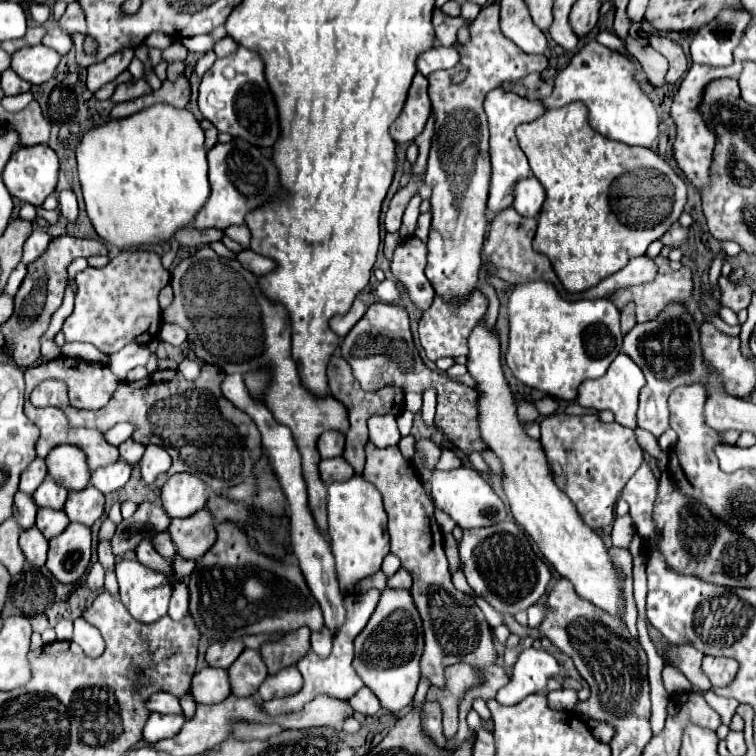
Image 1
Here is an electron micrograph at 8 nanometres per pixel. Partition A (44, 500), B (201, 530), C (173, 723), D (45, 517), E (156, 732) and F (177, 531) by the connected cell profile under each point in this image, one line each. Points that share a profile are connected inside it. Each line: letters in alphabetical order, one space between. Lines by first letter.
A
B F
C E
D

